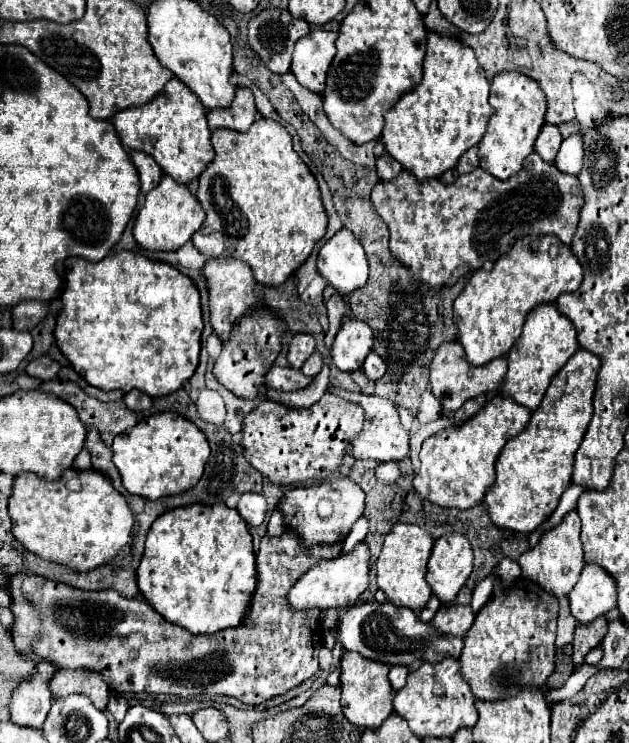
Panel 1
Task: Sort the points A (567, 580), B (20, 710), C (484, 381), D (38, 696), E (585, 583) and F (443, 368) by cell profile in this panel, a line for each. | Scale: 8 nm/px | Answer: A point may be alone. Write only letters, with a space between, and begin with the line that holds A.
A
B D
C F
E

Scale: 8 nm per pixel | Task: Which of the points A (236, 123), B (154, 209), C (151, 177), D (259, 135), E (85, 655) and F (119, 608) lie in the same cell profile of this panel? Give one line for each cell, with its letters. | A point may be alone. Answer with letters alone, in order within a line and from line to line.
A
B
C
D
E F

